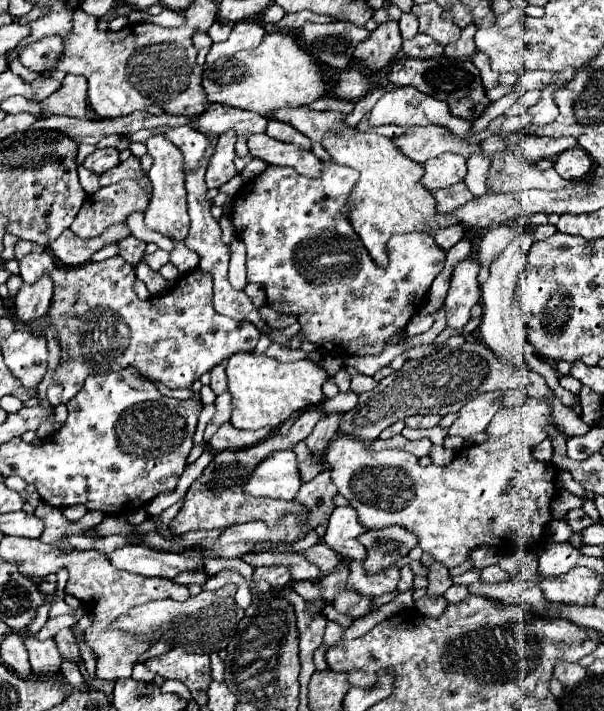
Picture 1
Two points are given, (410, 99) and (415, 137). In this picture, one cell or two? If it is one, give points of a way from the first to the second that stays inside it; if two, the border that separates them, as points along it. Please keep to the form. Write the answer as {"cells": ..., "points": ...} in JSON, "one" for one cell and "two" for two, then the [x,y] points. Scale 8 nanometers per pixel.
{"cells":"two","points":[[410,127],[438,124],[439,126],[444,126],[445,128],[448,128],[449,130],[451,130],[453,134],[456,134],[457,136],[466,139]]}

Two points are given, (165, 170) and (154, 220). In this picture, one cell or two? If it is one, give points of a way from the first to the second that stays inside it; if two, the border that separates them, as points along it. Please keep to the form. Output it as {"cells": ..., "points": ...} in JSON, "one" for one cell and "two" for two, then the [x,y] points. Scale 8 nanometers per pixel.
{"cells":"one","points":[[166,195]]}

